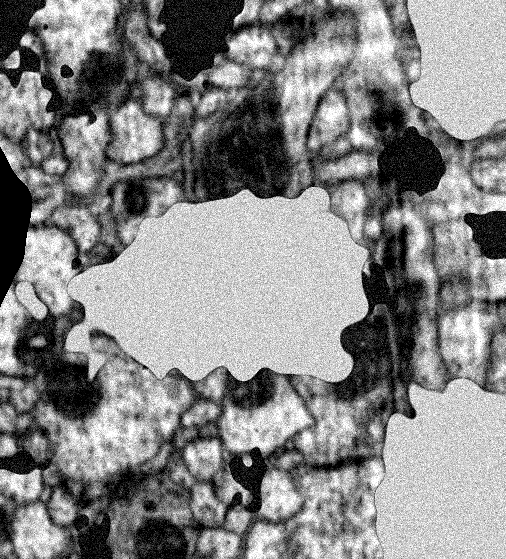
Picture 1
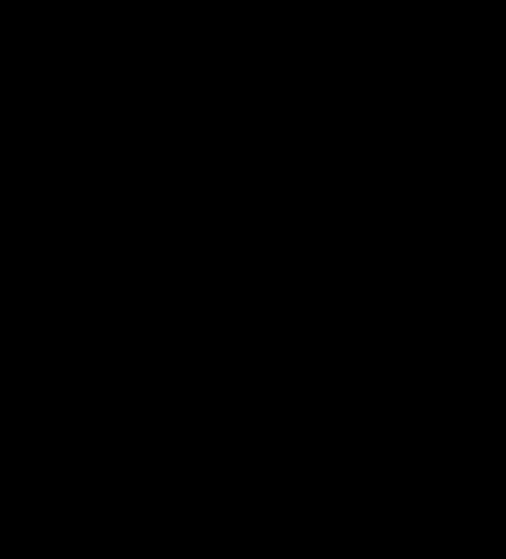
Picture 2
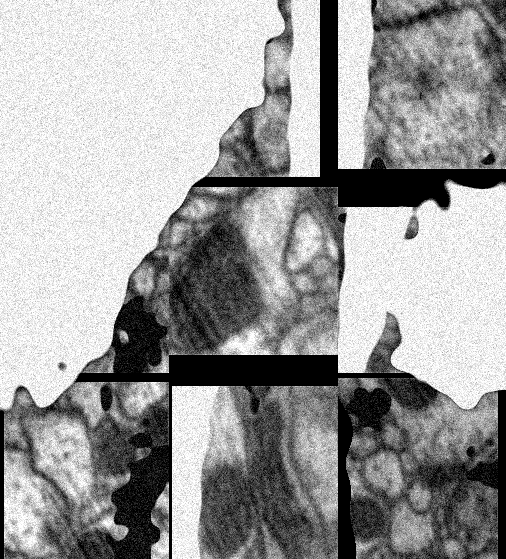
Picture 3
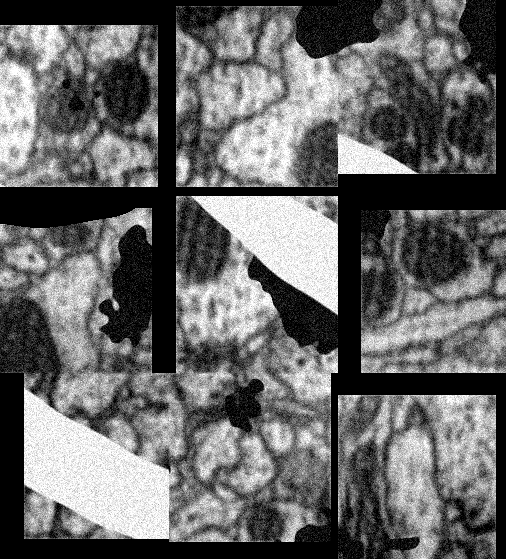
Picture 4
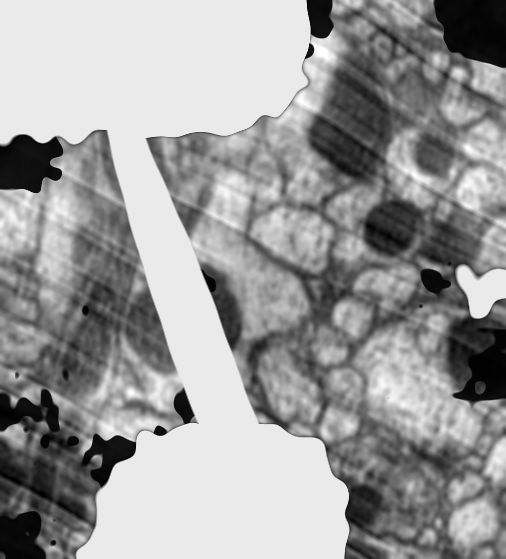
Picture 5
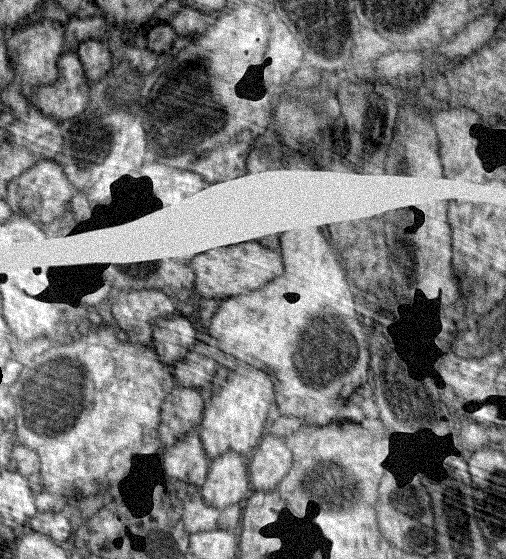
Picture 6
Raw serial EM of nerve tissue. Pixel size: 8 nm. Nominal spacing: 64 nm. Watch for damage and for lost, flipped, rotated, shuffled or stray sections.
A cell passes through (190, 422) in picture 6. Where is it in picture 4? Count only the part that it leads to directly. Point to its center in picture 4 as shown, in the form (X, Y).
(29, 376)

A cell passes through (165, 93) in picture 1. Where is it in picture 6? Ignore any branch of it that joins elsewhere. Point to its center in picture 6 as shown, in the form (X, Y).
(96, 61)

